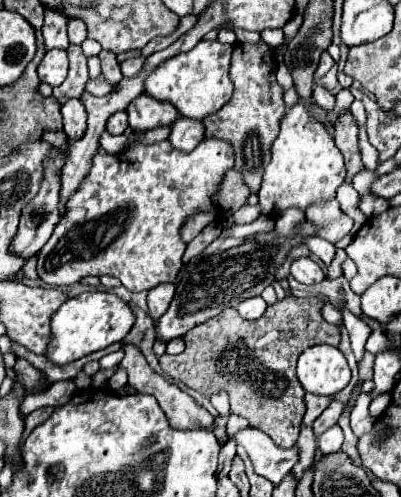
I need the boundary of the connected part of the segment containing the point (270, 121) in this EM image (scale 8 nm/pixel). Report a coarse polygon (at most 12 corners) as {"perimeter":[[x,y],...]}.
{"perimeter":[[235,42],[233,98],[203,120],[259,192],[287,110],[273,46]]}

